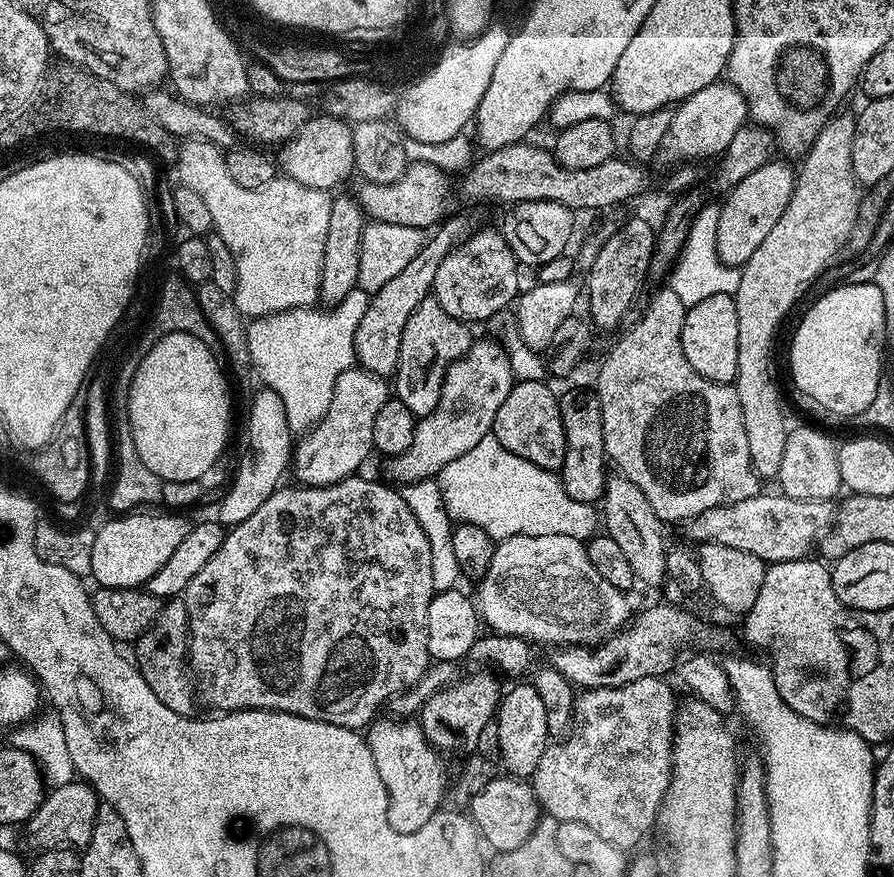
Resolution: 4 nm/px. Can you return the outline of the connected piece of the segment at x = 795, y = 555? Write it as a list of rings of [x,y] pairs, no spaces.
[[[757,494],[742,498],[742,502],[714,506],[702,514],[683,521],[682,528],[697,545],[721,544],[746,550],[759,560],[777,564],[787,560],[803,560],[817,547],[821,538],[832,529],[836,521],[837,505],[832,500],[803,500],[783,494],[764,496]]]

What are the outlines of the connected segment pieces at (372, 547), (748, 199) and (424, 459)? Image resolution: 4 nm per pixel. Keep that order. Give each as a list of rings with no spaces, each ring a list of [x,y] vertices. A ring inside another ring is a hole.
[[[364,474],[348,476],[345,480],[339,480],[333,484],[324,486],[295,486],[296,488],[287,488],[281,486],[276,489],[274,494],[270,494],[270,498],[266,498],[266,502],[262,502],[262,506],[258,506],[258,510],[254,510],[254,514],[250,514],[250,518],[246,518],[246,522],[231,525],[227,529],[222,546],[218,546],[218,554],[214,554],[214,558],[210,558],[210,562],[206,562],[206,566],[202,566],[202,570],[198,570],[198,574],[194,574],[194,579],[190,582],[190,586],[186,586],[183,594],[183,602],[188,611],[188,660],[190,661],[190,672],[194,677],[195,687],[198,689],[199,695],[206,703],[212,707],[217,713],[240,712],[243,708],[268,708],[271,712],[289,712],[295,716],[302,718],[310,718],[311,720],[321,720],[327,724],[334,726],[342,726],[353,730],[364,730],[371,725],[372,721],[377,719],[378,712],[376,707],[380,703],[391,700],[392,697],[399,694],[401,690],[411,688],[416,684],[430,665],[430,657],[428,655],[428,607],[436,592],[434,586],[434,573],[430,571],[430,542],[426,536],[426,530],[422,530],[422,526],[418,524],[418,518],[414,516],[414,510],[410,508],[404,501],[403,491],[387,488],[384,484],[379,484],[376,480],[367,480]]]
[[[773,158],[768,163],[758,166],[758,170],[754,170],[754,174],[746,174],[746,178],[742,178],[742,182],[730,189],[726,199],[720,204],[720,217],[718,218],[718,258],[722,258],[724,264],[730,265],[732,268],[740,268],[750,258],[750,254],[754,254],[754,250],[758,250],[758,246],[762,246],[762,242],[766,239],[766,234],[770,234],[770,230],[774,230],[774,226],[778,223],[778,218],[782,218],[782,213],[786,211],[786,205],[790,203],[790,194],[794,194],[794,186],[796,185],[797,169],[792,168],[788,164],[783,164],[779,158]]]
[[[477,339],[472,348],[462,358],[458,358],[448,367],[448,373],[442,386],[442,394],[438,406],[430,414],[419,417],[414,430],[414,442],[406,446],[402,454],[391,457],[387,461],[388,468],[396,476],[401,476],[401,481],[411,482],[413,480],[426,480],[436,478],[447,463],[459,458],[466,451],[478,445],[482,438],[490,435],[494,426],[494,418],[498,414],[498,406],[506,402],[506,394],[510,394],[514,377],[505,345],[492,340]]]

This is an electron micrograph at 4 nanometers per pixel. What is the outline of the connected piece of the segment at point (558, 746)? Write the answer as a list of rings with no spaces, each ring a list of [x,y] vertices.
[[[647,676],[646,678],[638,678],[626,686],[585,688],[575,697],[571,732],[559,742],[549,743],[542,758],[538,758],[538,766],[532,771],[530,777],[532,789],[536,791],[536,797],[540,799],[540,807],[547,815],[559,821],[586,822],[592,830],[598,830],[605,838],[614,841],[625,850],[631,849],[631,844],[647,830],[648,824],[655,825],[657,823],[660,804],[664,801],[664,795],[672,777],[672,738],[676,730],[676,713],[678,711],[678,699],[676,700],[671,686],[666,681],[667,679],[659,676]]]

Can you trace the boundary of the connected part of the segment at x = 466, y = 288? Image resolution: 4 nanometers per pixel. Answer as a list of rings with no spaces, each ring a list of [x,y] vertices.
[[[477,229],[442,260],[432,283],[432,294],[446,314],[468,324],[497,317],[519,295],[519,261],[510,250],[507,240],[499,230]]]

